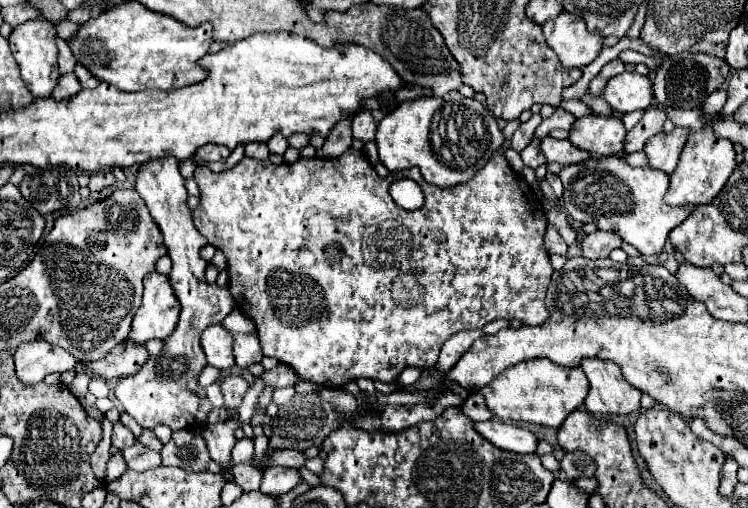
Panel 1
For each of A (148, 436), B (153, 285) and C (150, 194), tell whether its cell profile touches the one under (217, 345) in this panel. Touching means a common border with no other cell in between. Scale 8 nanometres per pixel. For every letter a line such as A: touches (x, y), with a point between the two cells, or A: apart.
A: apart
B: apart
C: touches (200, 341)

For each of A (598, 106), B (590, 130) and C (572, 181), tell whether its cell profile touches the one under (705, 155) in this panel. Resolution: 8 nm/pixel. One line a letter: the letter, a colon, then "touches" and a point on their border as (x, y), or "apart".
A: apart
B: apart
C: touches (672, 205)

